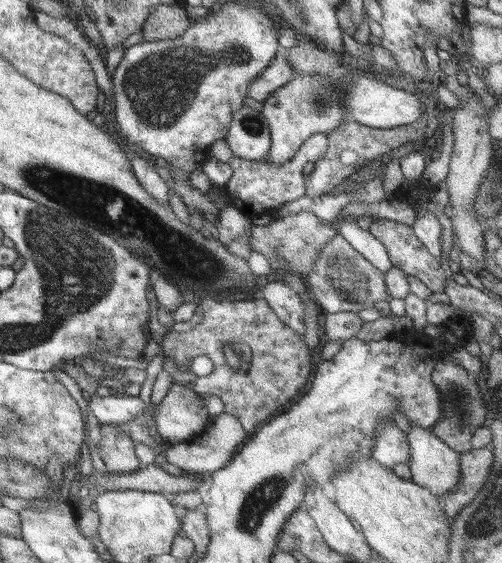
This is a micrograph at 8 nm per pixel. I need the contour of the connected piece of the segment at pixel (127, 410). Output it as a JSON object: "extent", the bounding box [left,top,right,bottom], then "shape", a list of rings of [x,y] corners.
{"extent":[88,392,146,425],"shape":[[[95,392],[90,395],[88,409],[100,424],[123,425],[141,415],[146,410],[146,405],[139,396],[101,396]]]}

